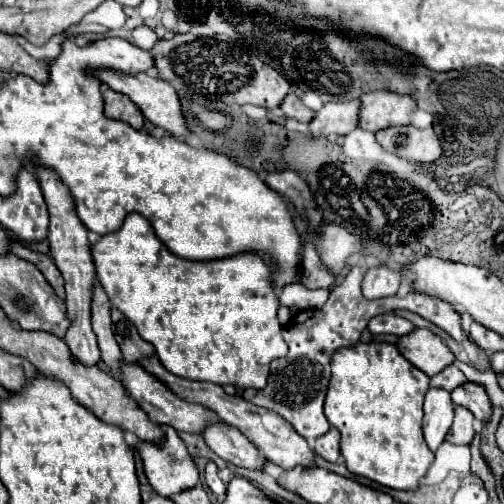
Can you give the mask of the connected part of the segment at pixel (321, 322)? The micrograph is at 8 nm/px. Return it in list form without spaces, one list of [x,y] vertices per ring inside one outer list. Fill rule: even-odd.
[[[360,258],[352,266],[344,282],[330,290],[330,296],[320,310],[316,312],[310,310],[310,318],[308,318],[308,310],[296,312],[290,318],[290,322],[282,328],[282,336],[290,350],[284,356],[284,360],[278,358],[270,364],[268,386],[264,390],[256,390],[256,388],[242,390],[244,400],[256,406],[274,410],[276,414],[286,418],[294,426],[294,430],[304,438],[318,438],[330,430],[330,422],[324,416],[324,398],[326,398],[326,388],[330,382],[330,356],[340,348],[352,348],[360,340],[360,334],[372,316],[386,314],[396,308],[404,308],[404,310],[408,308],[410,312],[416,312],[418,316],[430,320],[432,324],[448,332],[458,344],[464,344],[466,332],[462,330],[460,316],[454,312],[454,308],[448,308],[448,304],[444,304],[442,300],[420,296],[418,292],[410,292],[406,298],[394,296],[384,300],[382,298],[368,300],[362,296],[362,290],[360,290],[364,274],[366,274],[366,262]]]

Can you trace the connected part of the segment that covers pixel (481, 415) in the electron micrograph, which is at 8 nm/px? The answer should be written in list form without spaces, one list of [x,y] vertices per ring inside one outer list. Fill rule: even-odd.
[[[464,382],[458,388],[454,388],[450,392],[450,396],[452,396],[454,404],[468,408],[476,420],[486,422],[490,418],[490,400],[488,400],[488,394],[482,384]]]

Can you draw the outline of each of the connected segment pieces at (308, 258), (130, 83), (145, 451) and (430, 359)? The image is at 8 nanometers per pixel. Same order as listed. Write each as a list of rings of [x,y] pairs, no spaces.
[[[308,242],[306,248],[304,248],[304,260],[302,260],[302,278],[300,282],[310,288],[310,290],[316,290],[316,288],[330,288],[336,278],[320,264],[318,256],[316,256],[316,250],[312,248],[312,244]]]
[[[100,70],[96,72],[98,78],[102,78],[102,82],[106,82],[112,90],[116,92],[122,92],[126,96],[130,96],[132,102],[136,102],[136,106],[140,106],[142,114],[154,124],[154,126],[160,126],[164,128],[166,132],[170,132],[172,136],[176,138],[182,138],[182,136],[188,136],[190,134],[190,128],[186,124],[186,118],[180,110],[180,98],[178,98],[178,92],[174,86],[170,86],[168,82],[160,80],[160,78],[152,78],[144,72],[136,74],[136,76],[122,76],[122,74],[116,74],[116,72],[110,72],[110,70]]]
[[[162,426],[162,428],[164,428],[164,438],[162,438],[160,444],[138,442],[136,450],[140,454],[140,460],[142,460],[142,466],[144,466],[144,474],[146,474],[148,482],[150,482],[150,486],[158,494],[176,494],[176,492],[192,488],[198,482],[200,474],[198,474],[198,468],[192,462],[188,450],[186,450],[186,444],[180,440],[176,430],[172,426]]]
[[[416,328],[410,334],[400,336],[396,346],[404,354],[404,358],[408,358],[428,376],[434,376],[436,372],[444,370],[448,364],[454,362],[454,354],[440,340],[440,336],[424,328]]]

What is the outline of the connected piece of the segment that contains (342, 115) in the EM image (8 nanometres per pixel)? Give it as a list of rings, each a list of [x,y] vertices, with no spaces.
[[[360,100],[350,102],[328,102],[310,122],[310,134],[320,136],[344,136],[358,126]]]

